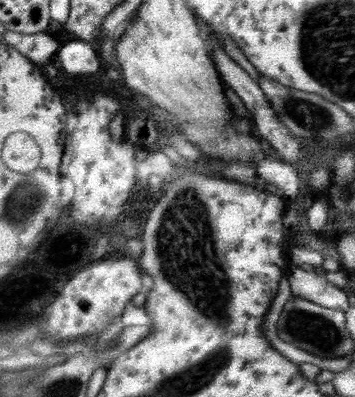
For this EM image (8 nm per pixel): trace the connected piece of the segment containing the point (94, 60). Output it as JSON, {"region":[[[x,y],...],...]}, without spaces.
{"region":[[[63,37],[63,44],[56,52],[59,56],[59,62],[61,62],[61,68],[67,74],[71,74],[71,72],[75,72],[75,74],[97,72],[99,66],[103,64],[98,49],[77,38],[71,37],[71,40],[73,42],[65,42],[65,37]]]}

